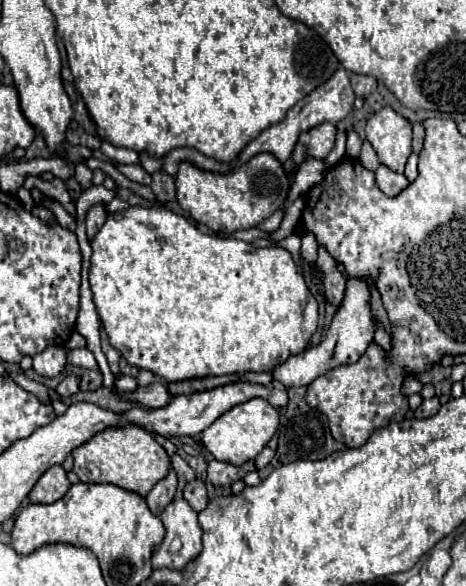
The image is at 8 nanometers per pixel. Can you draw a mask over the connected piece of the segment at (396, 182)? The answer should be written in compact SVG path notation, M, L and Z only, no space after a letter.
M380 165L376 169L376 185L386 197L396 197L400 191L408 187L408 179L402 173L394 173L386 165Z

